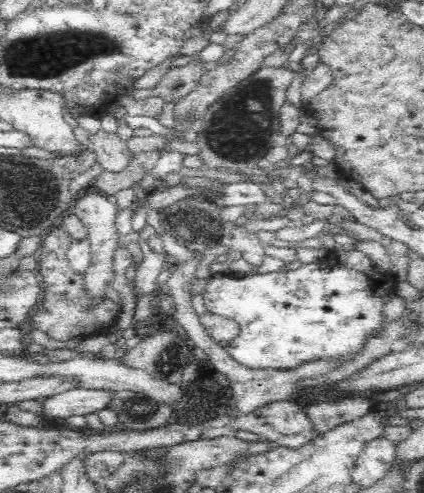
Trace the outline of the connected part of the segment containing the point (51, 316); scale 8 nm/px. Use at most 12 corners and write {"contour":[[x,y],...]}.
{"contour":[[48,231],[36,254],[43,300],[31,320],[73,343],[111,324],[67,258],[68,232]]}

